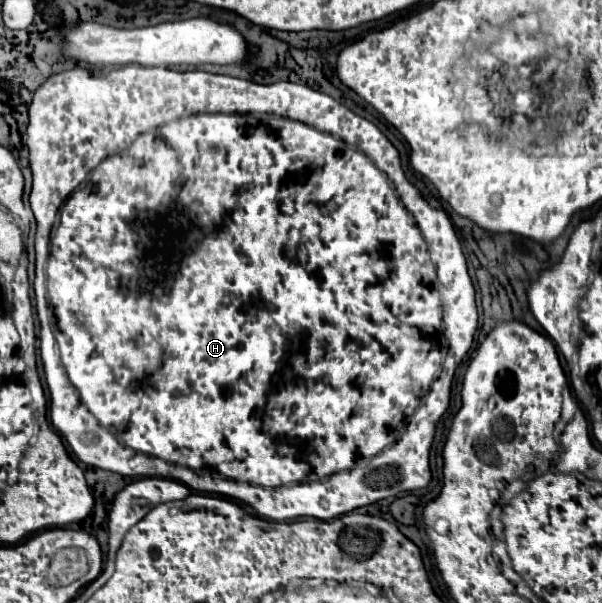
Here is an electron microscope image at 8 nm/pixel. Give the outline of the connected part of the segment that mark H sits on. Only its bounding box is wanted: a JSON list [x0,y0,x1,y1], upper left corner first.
[25,66,479,522]

